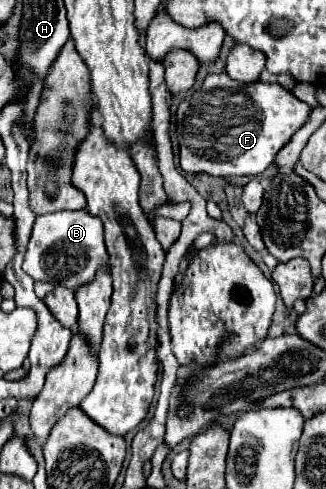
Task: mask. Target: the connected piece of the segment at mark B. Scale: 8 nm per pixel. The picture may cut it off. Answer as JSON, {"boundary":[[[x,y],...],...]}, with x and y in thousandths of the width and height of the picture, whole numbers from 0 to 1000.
{"boundary":[[[267,427],[181,431],[156,440],[120,440],[101,460],[101,476],[77,513],[71,554],[107,575],[144,575],[236,595],[248,583],[279,579],[310,550],[334,546],[334,521],[322,505],[322,472],[304,444]]]}

